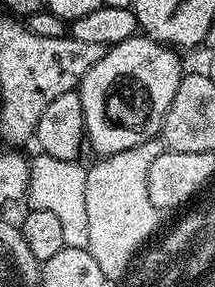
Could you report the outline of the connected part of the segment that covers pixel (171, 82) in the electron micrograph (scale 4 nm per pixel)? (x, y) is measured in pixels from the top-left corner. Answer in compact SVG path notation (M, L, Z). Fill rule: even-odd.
M135 35L124 39L124 43L109 46L88 71L88 75L84 75L76 90L82 104L84 141L89 148L91 145L98 152L96 154L99 158L138 147L146 140L152 140L161 134L164 115L168 115L168 107L172 107L172 99L176 99L176 87L180 87L184 76L178 53L177 48L164 45L152 37Z

